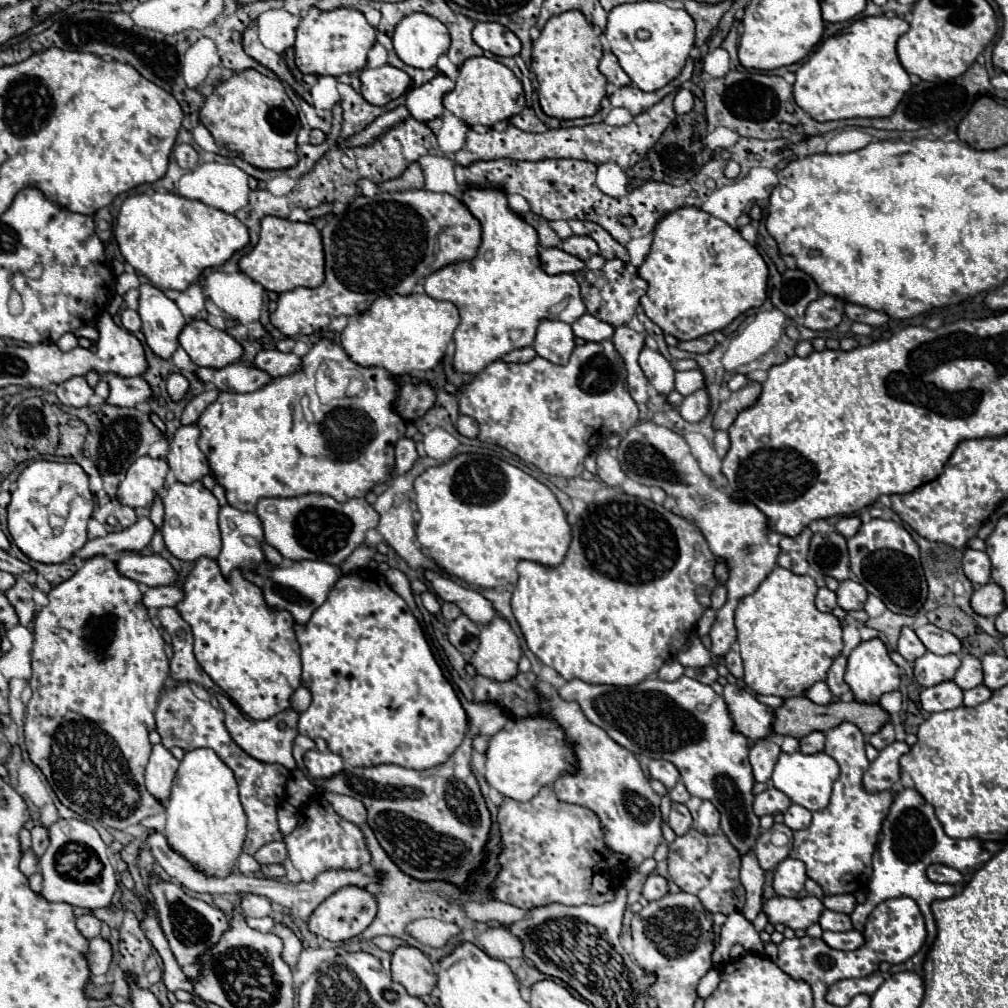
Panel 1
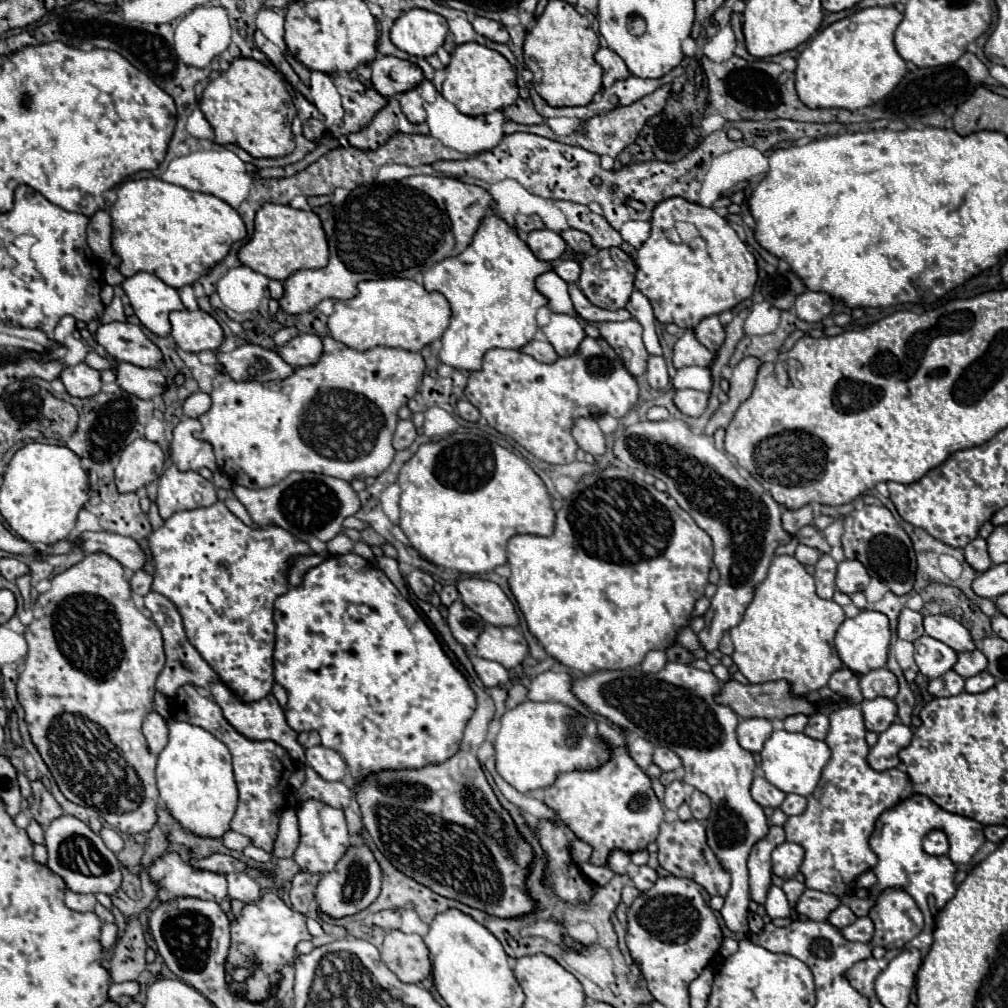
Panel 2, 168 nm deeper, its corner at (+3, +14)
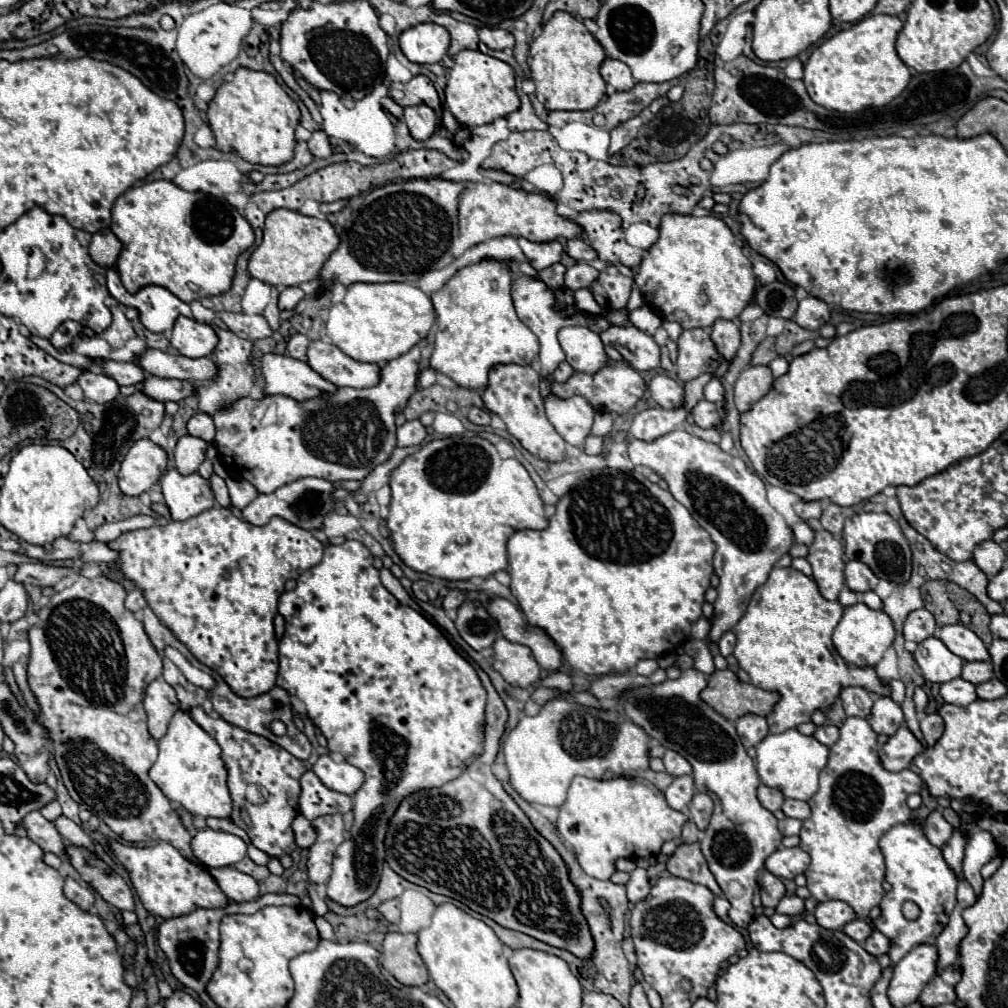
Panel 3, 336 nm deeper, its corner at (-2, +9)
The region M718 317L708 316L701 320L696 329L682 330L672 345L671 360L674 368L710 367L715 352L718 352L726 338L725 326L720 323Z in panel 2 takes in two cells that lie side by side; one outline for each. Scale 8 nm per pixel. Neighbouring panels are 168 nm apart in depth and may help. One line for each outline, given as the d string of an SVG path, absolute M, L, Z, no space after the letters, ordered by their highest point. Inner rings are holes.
M715 315L704 318L695 329L699 342L713 353L718 352L726 338L725 326L720 323L718 317Z
M692 328L682 330L672 349L671 360L677 369L687 366L710 367L715 358L715 353L699 342L695 329Z

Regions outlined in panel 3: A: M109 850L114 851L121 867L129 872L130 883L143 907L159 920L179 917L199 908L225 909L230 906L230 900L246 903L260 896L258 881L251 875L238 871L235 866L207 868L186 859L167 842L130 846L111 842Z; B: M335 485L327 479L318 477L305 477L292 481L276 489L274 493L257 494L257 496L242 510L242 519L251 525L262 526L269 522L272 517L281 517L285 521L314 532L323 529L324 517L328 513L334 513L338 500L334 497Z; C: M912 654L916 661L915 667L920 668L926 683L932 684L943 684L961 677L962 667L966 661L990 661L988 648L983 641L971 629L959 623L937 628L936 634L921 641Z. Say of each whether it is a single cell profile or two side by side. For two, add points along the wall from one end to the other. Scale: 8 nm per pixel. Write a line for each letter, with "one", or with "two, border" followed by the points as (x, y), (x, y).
A: two, border (209, 868), (208, 872), (229, 900)
B: one
C: two, border (934, 635), (949, 649), (964, 661)

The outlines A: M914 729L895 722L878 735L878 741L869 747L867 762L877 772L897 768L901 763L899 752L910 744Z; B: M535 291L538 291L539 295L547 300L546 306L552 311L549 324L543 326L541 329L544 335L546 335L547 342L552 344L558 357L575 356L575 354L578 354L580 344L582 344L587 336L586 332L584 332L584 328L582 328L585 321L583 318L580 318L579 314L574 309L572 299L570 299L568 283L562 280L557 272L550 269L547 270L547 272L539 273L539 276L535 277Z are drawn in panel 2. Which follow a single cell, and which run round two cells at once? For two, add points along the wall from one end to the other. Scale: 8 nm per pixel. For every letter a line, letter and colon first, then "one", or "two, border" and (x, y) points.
A: one
B: two, border (552, 313), (573, 315), (582, 323)

